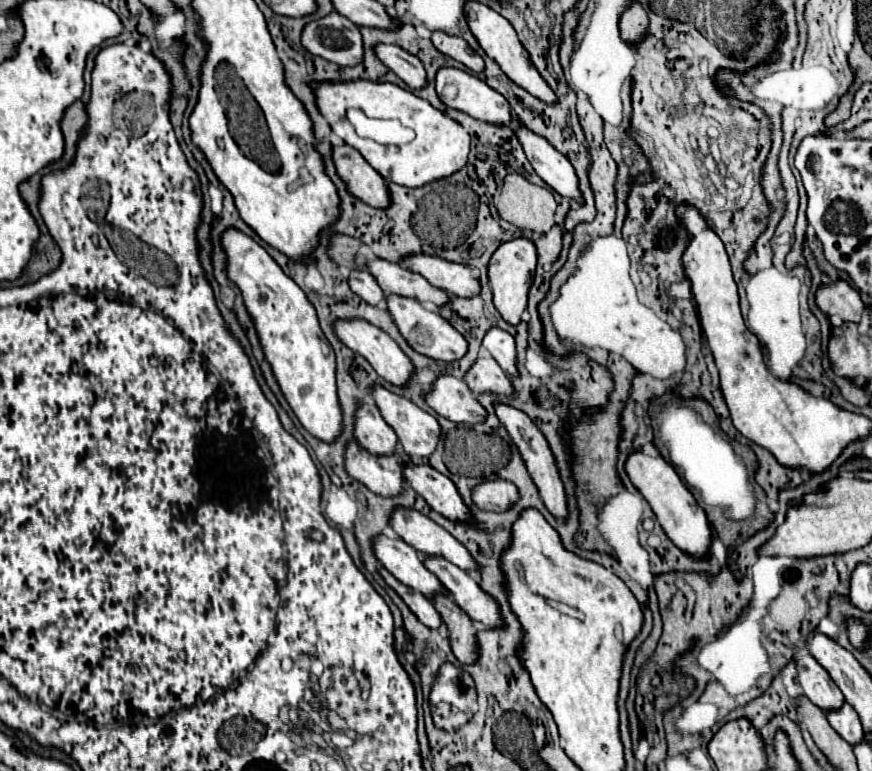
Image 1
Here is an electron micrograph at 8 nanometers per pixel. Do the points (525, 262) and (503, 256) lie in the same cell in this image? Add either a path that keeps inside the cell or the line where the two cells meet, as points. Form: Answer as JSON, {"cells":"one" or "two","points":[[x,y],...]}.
{"cells":"one","points":[[510,258]]}

